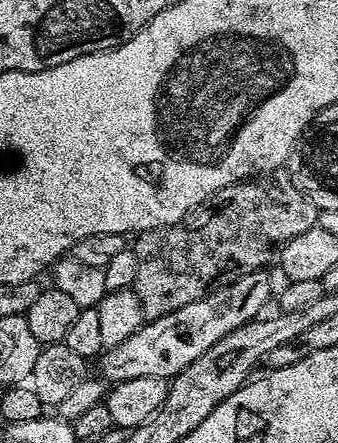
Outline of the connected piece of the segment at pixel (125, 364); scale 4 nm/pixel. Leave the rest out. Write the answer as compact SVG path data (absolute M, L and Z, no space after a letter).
M260 270L243 275L242 278L208 293L203 299L178 307L167 315L144 323L140 329L117 344L106 349L98 359L100 377L108 383L128 381L129 378L161 377L169 380L190 362L196 361L209 350L214 342L231 333L248 321L256 319L263 311L271 294L271 282L267 272Z

